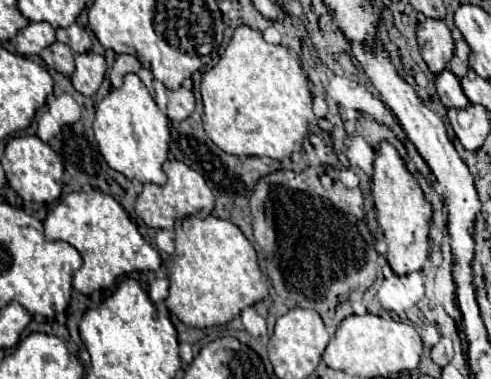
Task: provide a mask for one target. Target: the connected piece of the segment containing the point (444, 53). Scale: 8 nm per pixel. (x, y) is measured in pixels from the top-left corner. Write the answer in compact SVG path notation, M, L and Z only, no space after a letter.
M431 18L421 20L417 28L417 40L429 70L433 74L443 72L447 68L447 62L453 58L453 50L455 50L451 30L445 26L445 22L443 20L437 22Z

